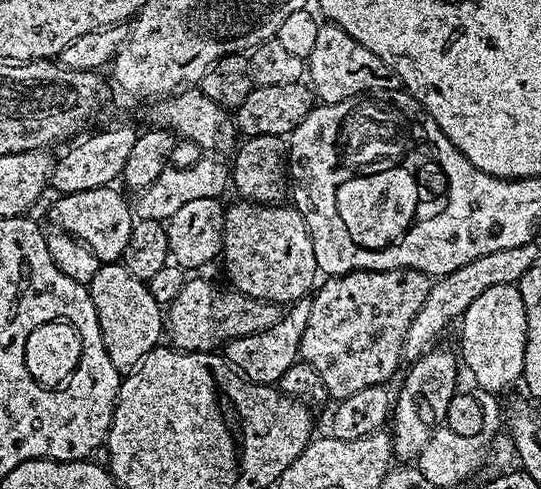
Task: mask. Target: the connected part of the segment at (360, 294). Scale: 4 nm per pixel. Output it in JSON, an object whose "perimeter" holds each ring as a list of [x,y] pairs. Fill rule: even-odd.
{"perimeter":[[[357,269],[355,273],[326,277],[323,282],[317,286],[310,301],[308,327],[304,327],[300,357],[316,367],[327,394],[335,402],[340,402],[348,399],[348,395],[356,395],[356,391],[364,391],[364,387],[386,385],[389,377],[397,371],[398,364],[403,364],[402,348],[408,329],[412,327],[412,319],[416,319],[416,311],[420,311],[424,299],[428,299],[432,279],[427,273],[415,269]]]}

